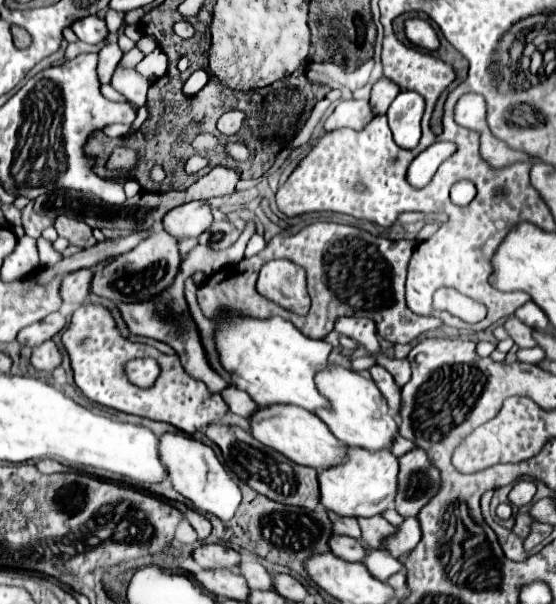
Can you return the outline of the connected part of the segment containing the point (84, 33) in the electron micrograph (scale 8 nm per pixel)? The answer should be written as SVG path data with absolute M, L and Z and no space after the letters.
M84 17L84 19L78 19L74 25L72 25L72 31L78 35L80 41L84 43L104 43L106 37L108 37L108 27L106 27L106 21L100 19L100 17Z

